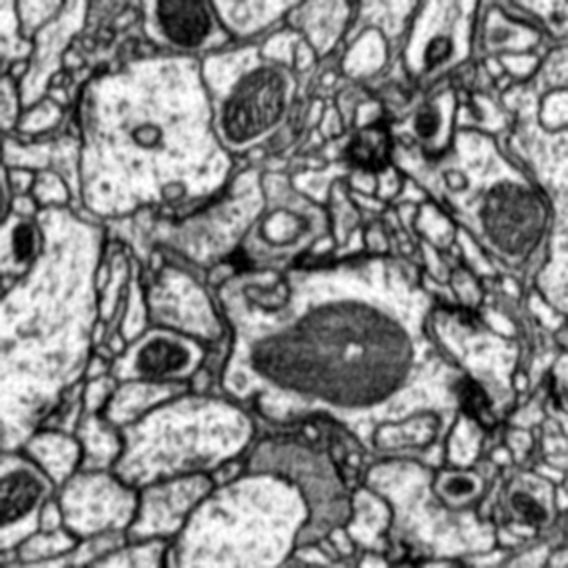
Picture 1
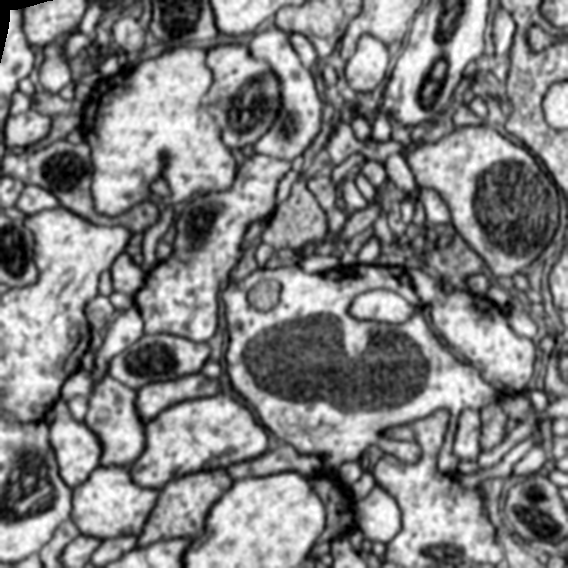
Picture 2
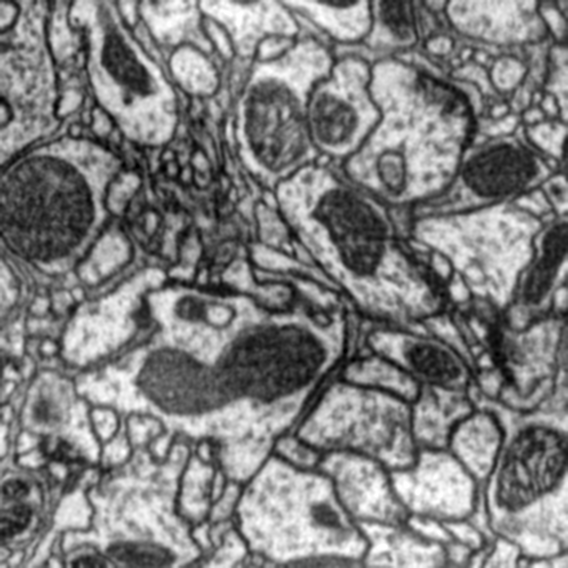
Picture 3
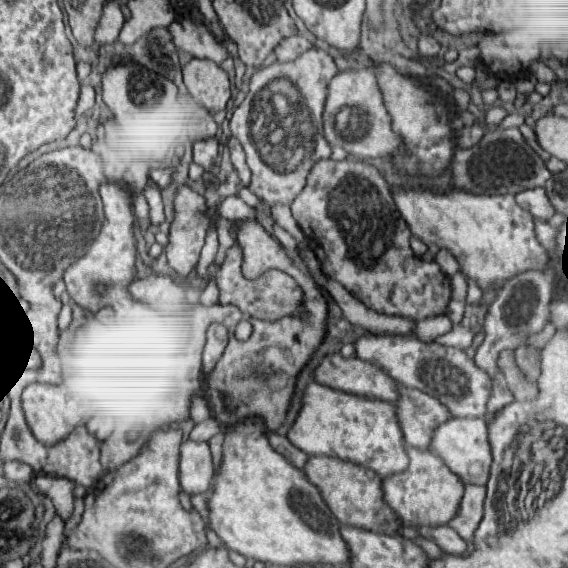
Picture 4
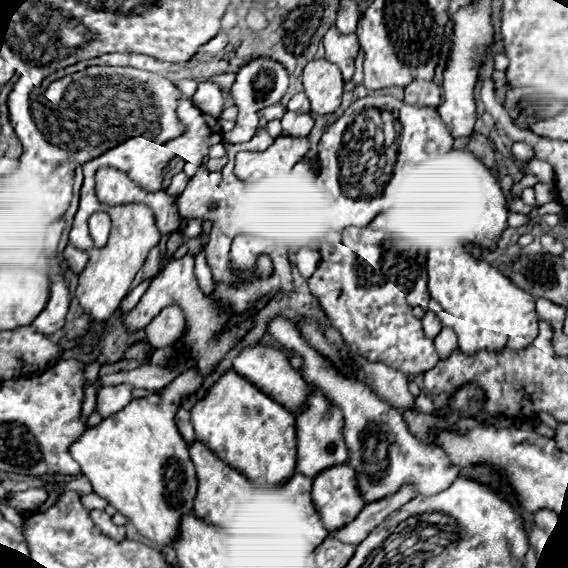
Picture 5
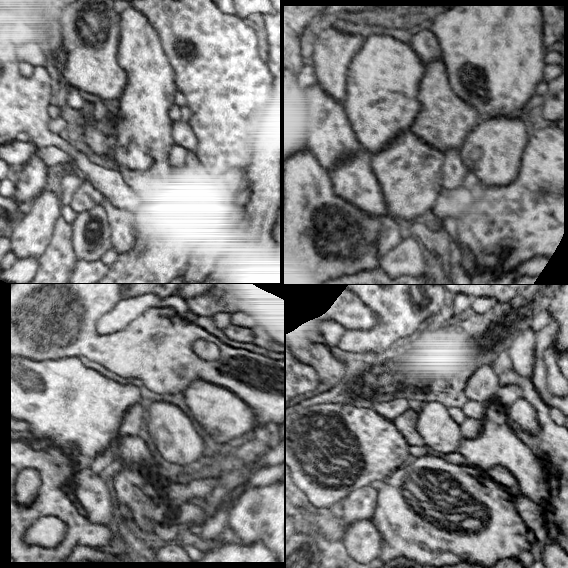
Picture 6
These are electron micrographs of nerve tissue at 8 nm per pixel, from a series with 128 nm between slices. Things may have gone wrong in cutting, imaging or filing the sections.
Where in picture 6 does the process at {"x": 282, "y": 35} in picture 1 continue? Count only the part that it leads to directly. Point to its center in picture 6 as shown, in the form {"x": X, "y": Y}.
{"x": 436, "y": 510}

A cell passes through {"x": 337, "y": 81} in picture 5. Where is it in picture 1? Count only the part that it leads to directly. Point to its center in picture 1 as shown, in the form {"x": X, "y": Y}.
{"x": 364, "y": 59}

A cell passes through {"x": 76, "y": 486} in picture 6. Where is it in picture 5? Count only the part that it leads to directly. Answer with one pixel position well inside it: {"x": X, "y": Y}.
{"x": 173, "y": 283}

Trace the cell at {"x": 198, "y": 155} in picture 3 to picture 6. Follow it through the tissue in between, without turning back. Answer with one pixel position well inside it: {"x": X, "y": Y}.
{"x": 469, "y": 428}

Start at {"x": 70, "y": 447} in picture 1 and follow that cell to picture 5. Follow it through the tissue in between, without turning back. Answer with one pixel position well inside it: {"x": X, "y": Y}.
{"x": 332, "y": 490}

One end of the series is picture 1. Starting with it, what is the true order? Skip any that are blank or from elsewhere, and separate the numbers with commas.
1, 2, 3, 4, 5, 6

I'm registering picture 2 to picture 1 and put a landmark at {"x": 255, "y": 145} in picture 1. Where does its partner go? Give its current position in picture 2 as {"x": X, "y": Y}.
{"x": 264, "y": 141}

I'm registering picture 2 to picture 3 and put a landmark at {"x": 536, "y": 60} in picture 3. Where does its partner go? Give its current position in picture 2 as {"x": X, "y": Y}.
{"x": 32, "y": 53}

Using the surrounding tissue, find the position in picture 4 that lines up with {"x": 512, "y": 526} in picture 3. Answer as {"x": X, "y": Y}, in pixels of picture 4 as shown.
{"x": 515, "y": 535}

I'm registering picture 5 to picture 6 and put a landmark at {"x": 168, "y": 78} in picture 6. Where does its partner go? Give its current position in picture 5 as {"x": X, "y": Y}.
{"x": 432, "y": 280}

